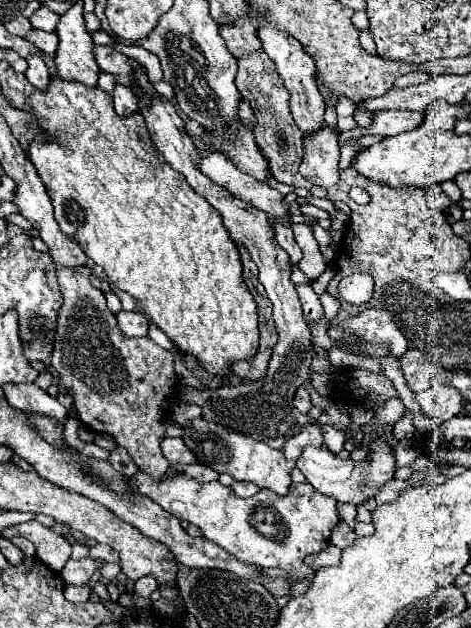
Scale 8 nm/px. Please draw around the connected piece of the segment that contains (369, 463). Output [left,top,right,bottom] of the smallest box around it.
[297,423,395,505]

